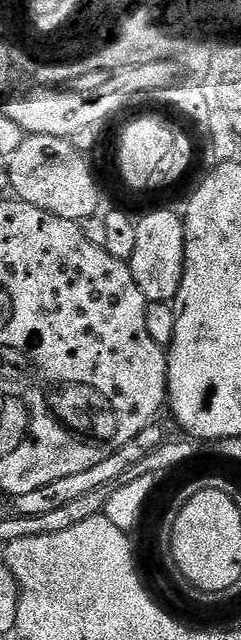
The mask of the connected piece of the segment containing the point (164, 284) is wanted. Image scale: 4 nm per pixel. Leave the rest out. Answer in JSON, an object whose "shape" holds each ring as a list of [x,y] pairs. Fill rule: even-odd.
{"shape":[[[156,209],[136,221],[138,231],[134,255],[127,261],[134,275],[134,283],[146,295],[149,303],[154,301],[175,302],[178,287],[182,287],[184,256],[186,255],[186,231],[184,218],[172,209]]]}

